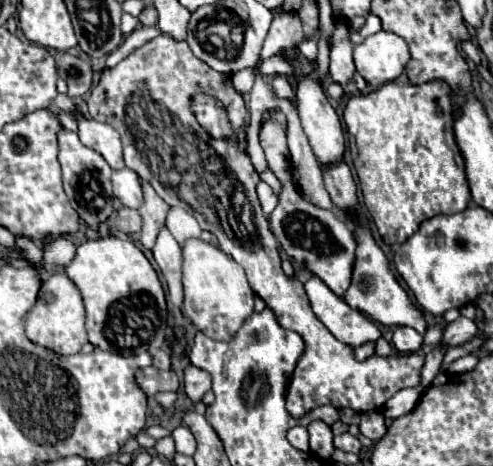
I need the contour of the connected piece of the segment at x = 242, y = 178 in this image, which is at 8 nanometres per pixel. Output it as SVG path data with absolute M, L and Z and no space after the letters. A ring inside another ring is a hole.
M160 34L130 52L114 68L102 72L100 82L88 96L88 112L94 120L106 122L118 130L124 144L126 166L136 170L168 206L182 206L198 220L202 230L212 232L218 238L220 250L244 268L250 288L274 312L278 324L302 336L304 354L298 358L292 374L286 410L294 418L302 418L308 410L326 404L352 408L360 414L382 410L386 400L398 390L420 384L424 358L418 354L390 358L370 356L364 362L358 362L354 360L354 350L336 340L316 318L302 282L288 278L282 272L278 242L268 228L268 220L262 214L256 196L260 176L250 158L238 148L238 138L214 140L198 126L194 114L188 110L192 96L198 92L222 100L238 134L246 118L246 104L244 96L234 88L232 78L204 66L204 62L192 54L186 40L174 40L170 34ZM184 134L194 134L204 146L178 146L178 140L186 140ZM172 138L174 146L168 144Z

